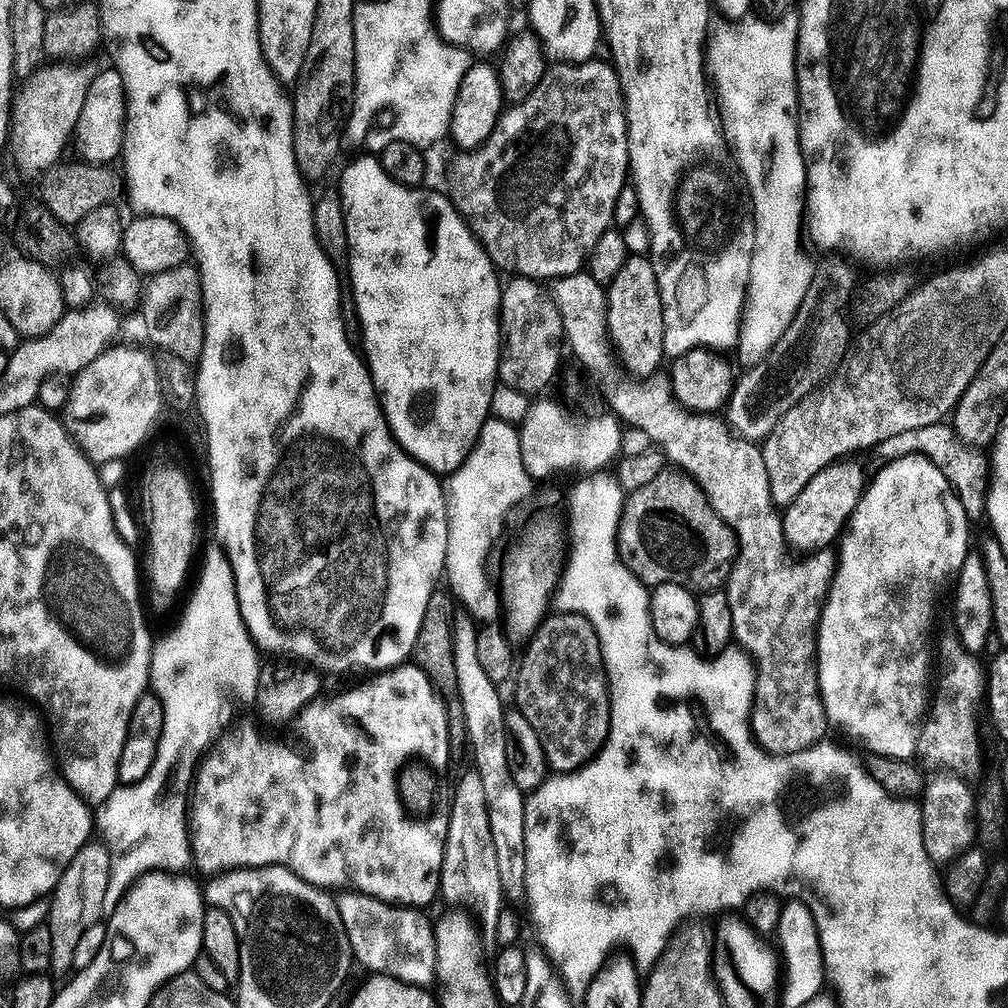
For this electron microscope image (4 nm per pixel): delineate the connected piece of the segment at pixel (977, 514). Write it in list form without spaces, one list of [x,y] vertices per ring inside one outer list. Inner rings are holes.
[[[945,421],[920,429],[910,431],[899,429],[896,432],[889,437],[888,435],[883,437],[872,450],[872,454],[880,458],[879,461],[892,461],[906,457],[909,454],[925,455],[927,459],[935,464],[936,471],[942,473],[943,477],[946,478],[947,484],[959,498],[969,521],[976,522],[983,516],[985,519],[988,512],[990,488],[987,482],[986,484],[984,482],[986,470],[988,471],[988,462],[981,451],[977,448],[967,448],[957,436],[953,425]]]

